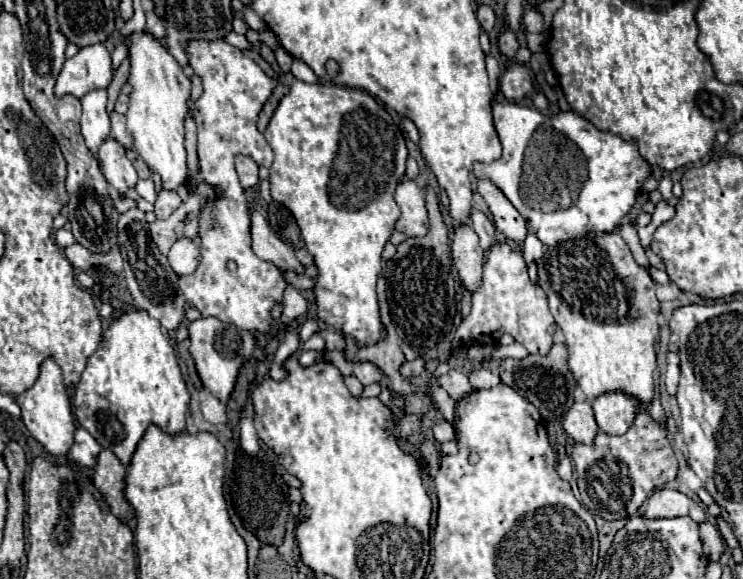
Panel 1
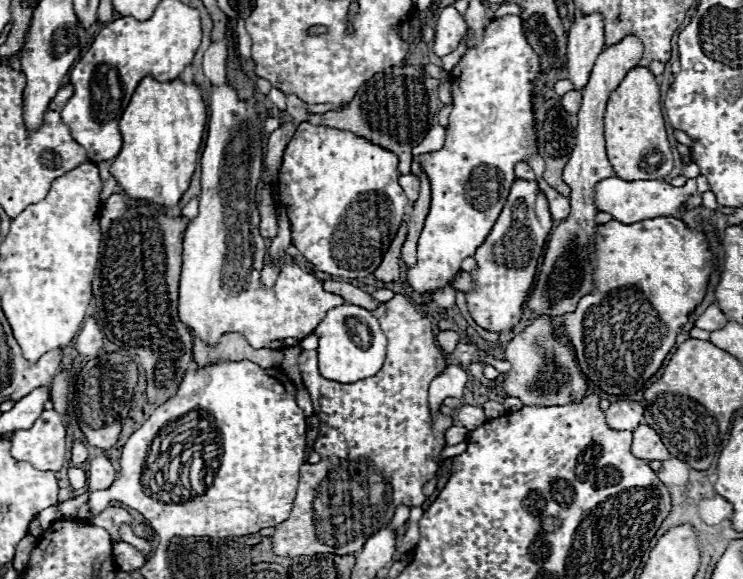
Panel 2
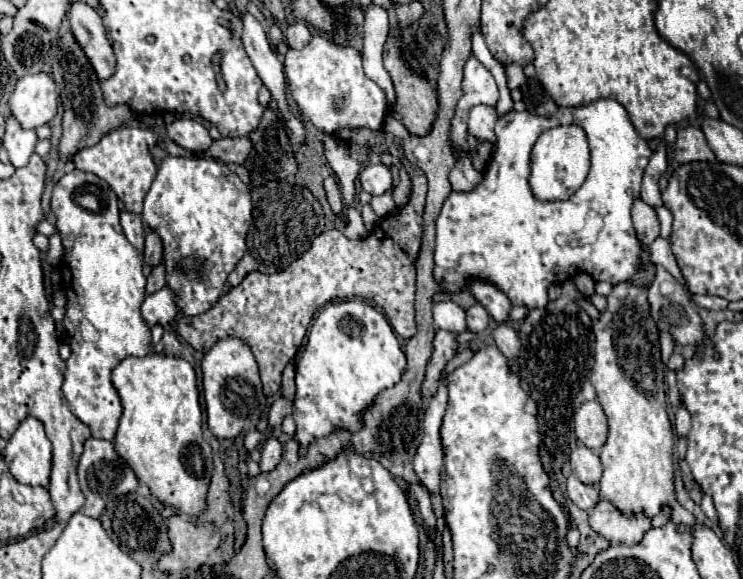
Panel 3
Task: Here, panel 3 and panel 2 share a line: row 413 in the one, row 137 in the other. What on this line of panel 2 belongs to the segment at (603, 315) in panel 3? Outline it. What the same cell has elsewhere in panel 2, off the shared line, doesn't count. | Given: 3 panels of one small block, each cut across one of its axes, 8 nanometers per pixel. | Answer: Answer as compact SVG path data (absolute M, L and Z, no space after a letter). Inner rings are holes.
M636 66L608 98L604 114L606 154L622 180L656 180L668 176L672 170L660 95L656 76L648 68Z

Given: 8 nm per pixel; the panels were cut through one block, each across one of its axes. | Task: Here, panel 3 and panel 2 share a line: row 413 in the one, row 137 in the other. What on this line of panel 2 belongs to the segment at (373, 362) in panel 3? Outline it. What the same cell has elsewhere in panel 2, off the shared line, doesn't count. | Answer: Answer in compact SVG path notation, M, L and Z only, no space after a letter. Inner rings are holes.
M302 122L286 146L280 168L280 194L292 222L294 246L318 270L332 276L370 276L380 266L384 252L402 224L404 208L408 206L408 198L398 184L398 176L398 158L390 150L384 150L378 144L372 144L370 140L348 130Z

